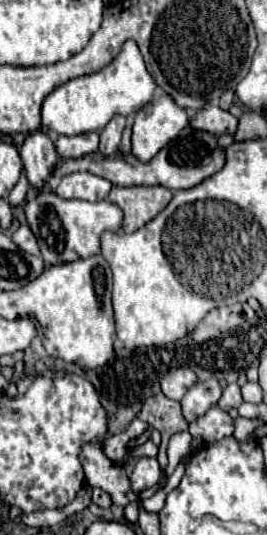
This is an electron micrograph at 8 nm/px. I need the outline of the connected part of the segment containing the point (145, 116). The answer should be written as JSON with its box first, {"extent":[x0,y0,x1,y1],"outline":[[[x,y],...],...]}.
{"extent":[133,94,187,162],"outline":[[[161,94],[157,100],[145,104],[133,124],[133,154],[147,162],[153,158],[169,140],[173,140],[185,126],[187,112],[177,106],[169,94]]]}

